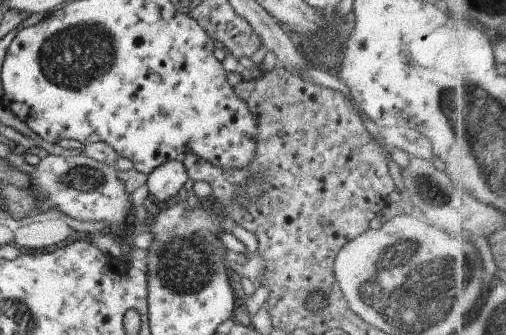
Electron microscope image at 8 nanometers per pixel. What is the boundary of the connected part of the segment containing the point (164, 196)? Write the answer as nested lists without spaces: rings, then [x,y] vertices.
[[[166,161],[163,165],[155,167],[147,176],[147,193],[153,196],[152,202],[162,208],[166,204],[165,201],[177,195],[187,178],[182,162]]]

